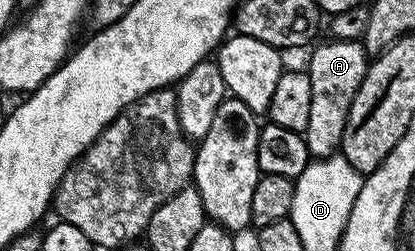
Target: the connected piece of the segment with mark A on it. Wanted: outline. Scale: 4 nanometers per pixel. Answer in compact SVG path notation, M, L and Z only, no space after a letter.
M323 41L312 50L314 53L310 55L307 66L311 79L311 119L307 119L303 136L309 156L313 159L332 157L340 150L349 108L369 70L371 60L361 41Z

